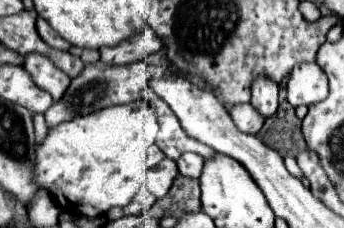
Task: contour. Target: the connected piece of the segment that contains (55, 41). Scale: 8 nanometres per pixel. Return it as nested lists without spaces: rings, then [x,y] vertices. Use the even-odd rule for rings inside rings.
[[[38,18],[36,30],[38,30],[40,38],[42,38],[50,48],[56,48],[56,50],[68,50],[68,48],[70,48],[70,44],[66,44],[66,40],[62,40],[62,38],[50,28],[50,24],[46,24],[44,18]]]

